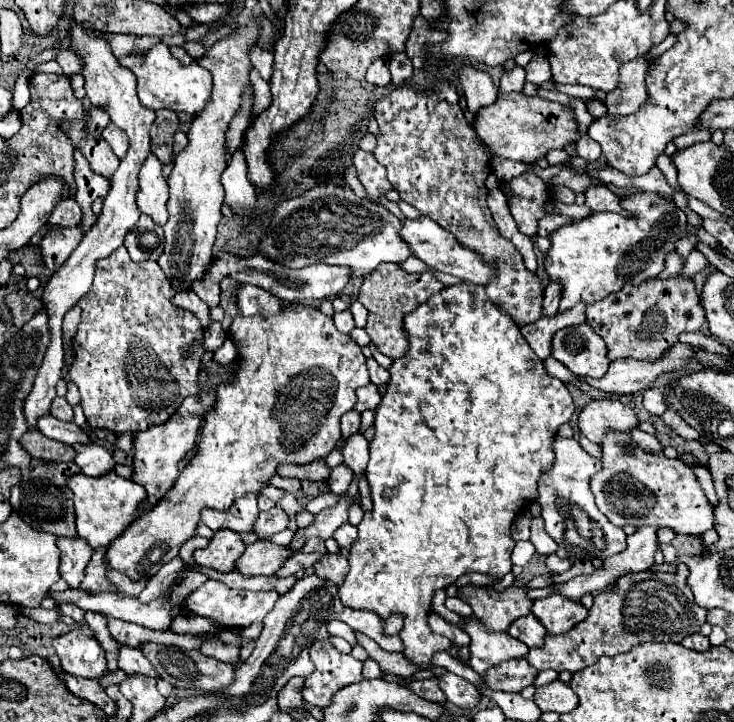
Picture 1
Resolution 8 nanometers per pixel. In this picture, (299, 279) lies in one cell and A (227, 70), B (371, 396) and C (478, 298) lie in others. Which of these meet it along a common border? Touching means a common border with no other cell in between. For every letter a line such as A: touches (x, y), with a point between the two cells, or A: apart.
A: touches (205, 275)
B: apart
C: apart

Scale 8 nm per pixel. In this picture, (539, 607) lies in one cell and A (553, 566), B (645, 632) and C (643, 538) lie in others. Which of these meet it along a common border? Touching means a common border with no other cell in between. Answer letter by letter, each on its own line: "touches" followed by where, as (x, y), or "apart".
A: apart
B: touches (571, 628)
C: touches (565, 597)

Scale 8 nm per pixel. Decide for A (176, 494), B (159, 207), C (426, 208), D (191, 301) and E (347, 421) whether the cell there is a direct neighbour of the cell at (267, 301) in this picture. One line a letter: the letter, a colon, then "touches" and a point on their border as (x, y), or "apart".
A: touches (262, 316)
B: apart
C: apart
D: apart
E: apart

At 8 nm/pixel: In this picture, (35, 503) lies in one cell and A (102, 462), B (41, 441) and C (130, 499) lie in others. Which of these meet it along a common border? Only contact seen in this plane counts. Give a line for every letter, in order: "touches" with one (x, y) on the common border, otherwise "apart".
A: touches (78, 466)
B: touches (60, 461)
C: touches (73, 495)

